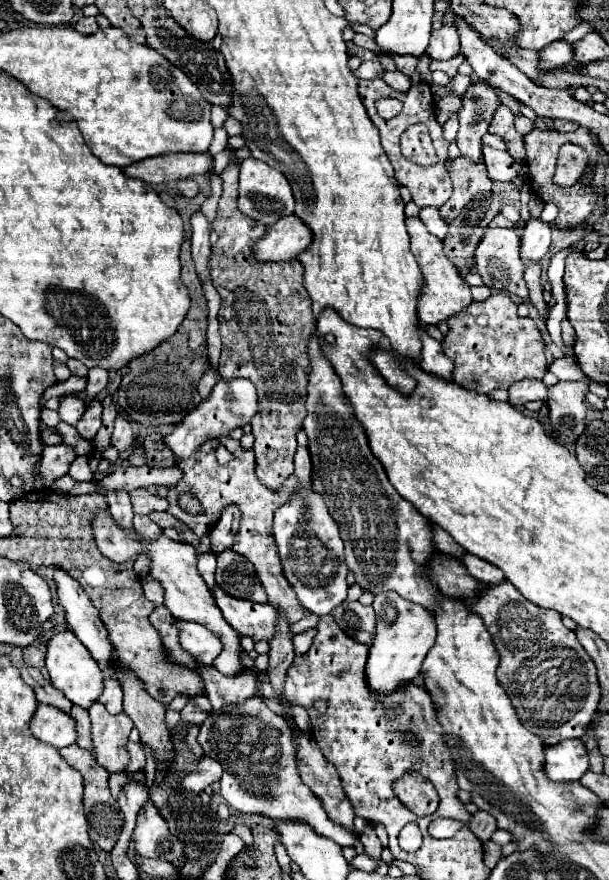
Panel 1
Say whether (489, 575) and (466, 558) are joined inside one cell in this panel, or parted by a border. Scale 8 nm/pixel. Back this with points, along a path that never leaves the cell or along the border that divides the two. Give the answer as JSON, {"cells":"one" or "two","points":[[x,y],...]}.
{"cells":"one","points":[[484,576]]}

